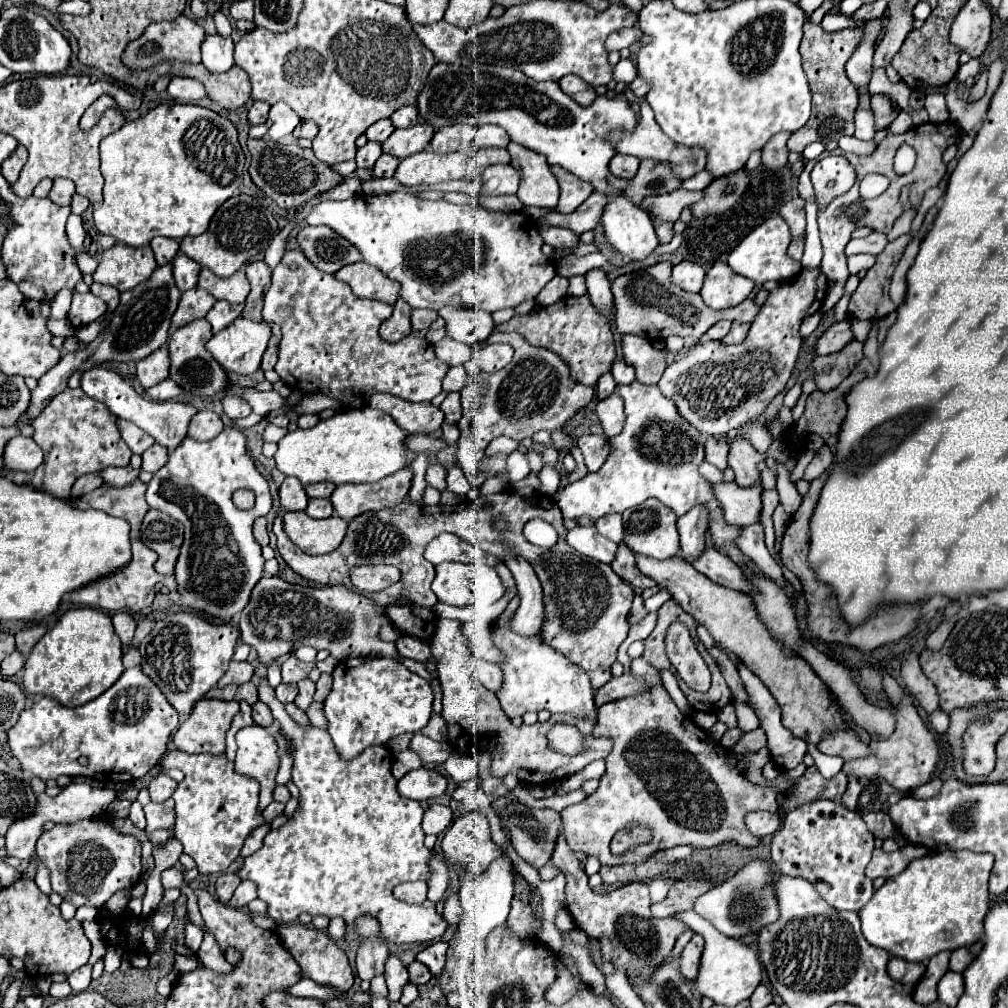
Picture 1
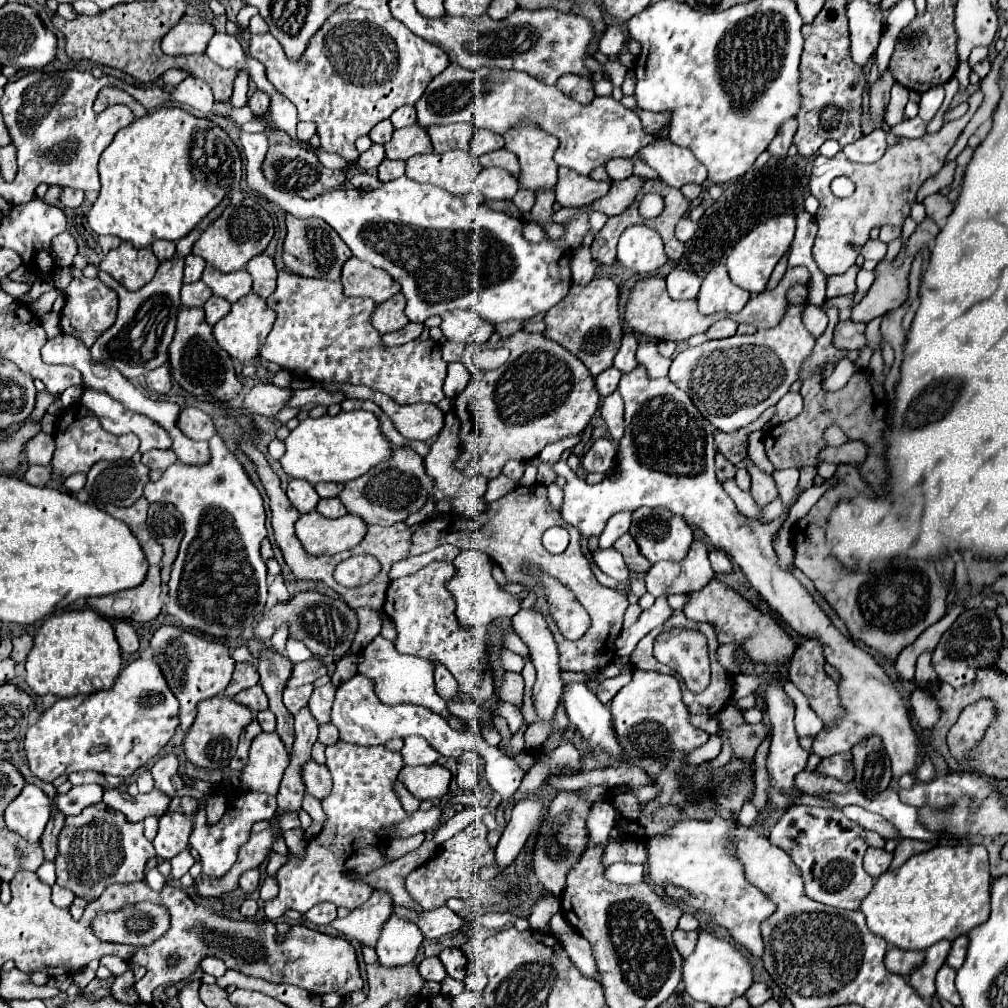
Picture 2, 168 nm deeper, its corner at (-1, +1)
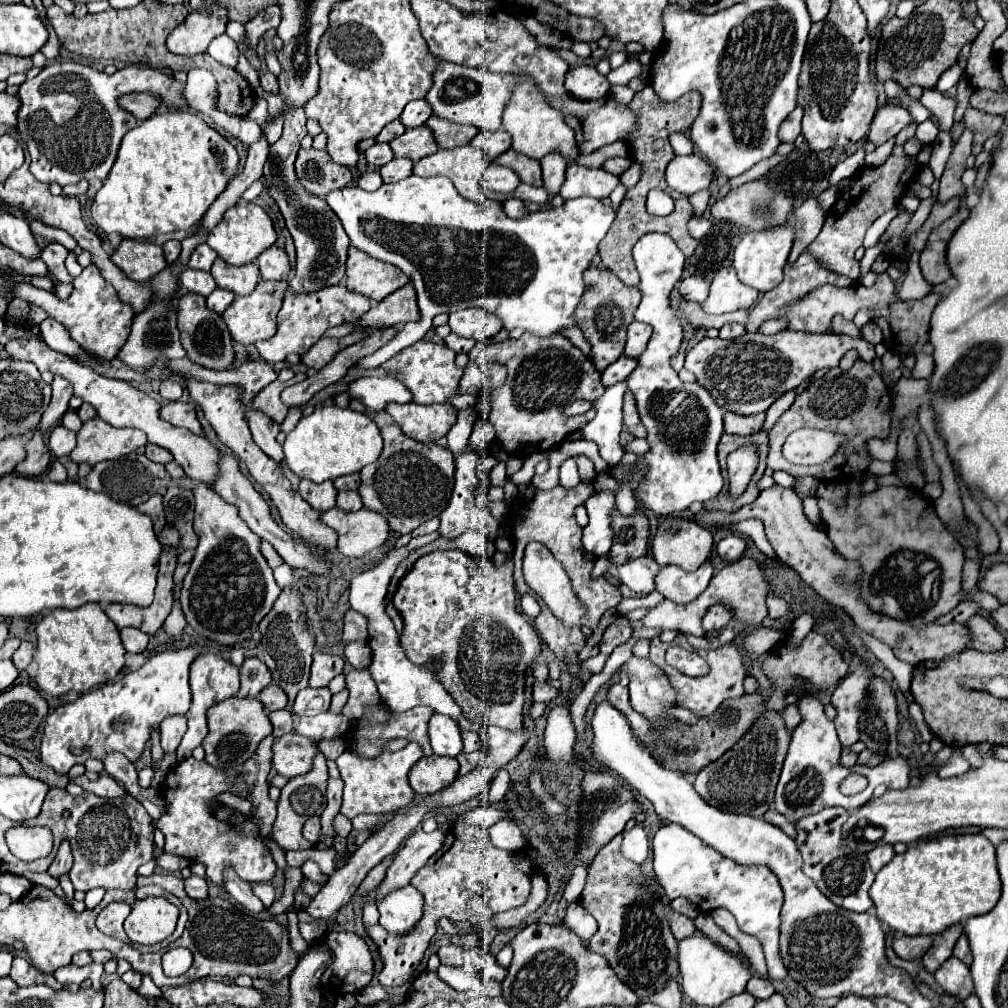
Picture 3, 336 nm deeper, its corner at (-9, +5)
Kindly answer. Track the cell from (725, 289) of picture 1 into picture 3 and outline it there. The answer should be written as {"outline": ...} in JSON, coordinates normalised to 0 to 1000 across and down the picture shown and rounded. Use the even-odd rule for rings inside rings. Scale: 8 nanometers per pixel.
{"outline":[[[722,264],[710,270],[704,284],[704,294],[696,302],[696,308],[700,312],[720,312],[728,308],[742,308],[748,304],[750,296],[752,296],[752,288],[736,282],[730,276],[728,266]]]}

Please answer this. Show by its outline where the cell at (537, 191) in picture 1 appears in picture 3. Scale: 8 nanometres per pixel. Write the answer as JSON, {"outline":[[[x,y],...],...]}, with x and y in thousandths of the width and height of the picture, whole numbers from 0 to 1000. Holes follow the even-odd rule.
{"outline":[[[528,79],[514,81],[508,87],[508,95],[498,113],[498,127],[502,131],[506,131],[506,135],[508,135],[508,147],[526,157],[536,159],[542,153],[546,153],[548,149],[554,149],[558,155],[562,155],[567,161],[573,153],[569,129],[562,123],[560,113],[542,101],[542,97],[538,95],[538,91],[532,87],[532,83]]]}

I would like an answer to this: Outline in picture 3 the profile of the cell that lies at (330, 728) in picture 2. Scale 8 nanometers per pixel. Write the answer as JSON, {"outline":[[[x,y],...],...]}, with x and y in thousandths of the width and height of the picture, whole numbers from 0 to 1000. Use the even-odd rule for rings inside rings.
{"outline":[[[329,732],[329,734],[317,734],[315,738],[317,746],[323,750],[323,754],[333,754],[341,746],[341,734]]]}

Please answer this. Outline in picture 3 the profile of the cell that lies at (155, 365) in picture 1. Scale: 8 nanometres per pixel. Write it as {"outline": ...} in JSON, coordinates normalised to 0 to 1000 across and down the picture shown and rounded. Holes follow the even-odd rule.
{"outline":[[[165,375],[165,377],[161,377],[161,381],[159,381],[159,393],[163,395],[163,397],[177,397],[179,393],[181,393],[181,389],[183,389],[183,385],[181,385],[181,381],[177,379],[177,377],[169,377],[169,375]]]}

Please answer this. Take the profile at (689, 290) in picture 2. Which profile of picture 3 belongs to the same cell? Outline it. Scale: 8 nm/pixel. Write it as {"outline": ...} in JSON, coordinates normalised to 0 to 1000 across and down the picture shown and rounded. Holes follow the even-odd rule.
{"outline":[[[683,274],[675,280],[673,284],[673,290],[679,298],[685,298],[685,300],[692,300],[696,302],[700,296],[702,296],[702,280],[698,280],[696,276],[692,274]]]}

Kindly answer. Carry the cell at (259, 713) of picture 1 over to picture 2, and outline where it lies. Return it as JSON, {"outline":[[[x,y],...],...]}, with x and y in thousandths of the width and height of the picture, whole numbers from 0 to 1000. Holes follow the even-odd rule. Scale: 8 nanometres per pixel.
{"outline":[[[268,704],[256,706],[254,712],[256,712],[256,716],[258,716],[258,720],[260,720],[262,726],[272,726],[272,722],[274,722],[274,712],[272,712],[272,708],[270,708]]]}

